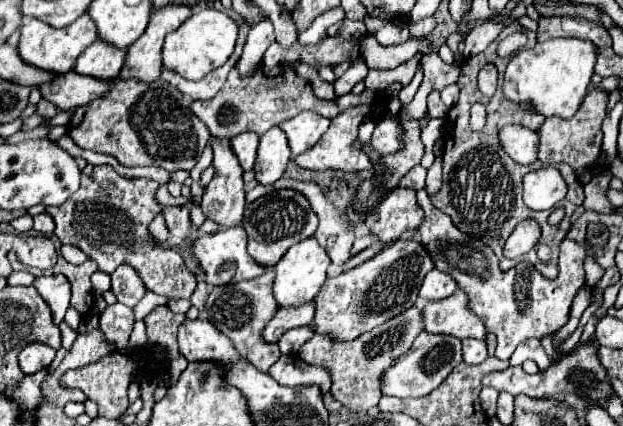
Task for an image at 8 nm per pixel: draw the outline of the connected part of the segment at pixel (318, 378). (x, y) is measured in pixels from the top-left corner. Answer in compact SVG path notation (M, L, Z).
M284 354L274 362L274 366L268 370L268 374L284 384L284 386L300 386L300 384L318 384L322 392L328 392L332 386L332 378L322 366L308 366L306 362L300 362L296 354Z

